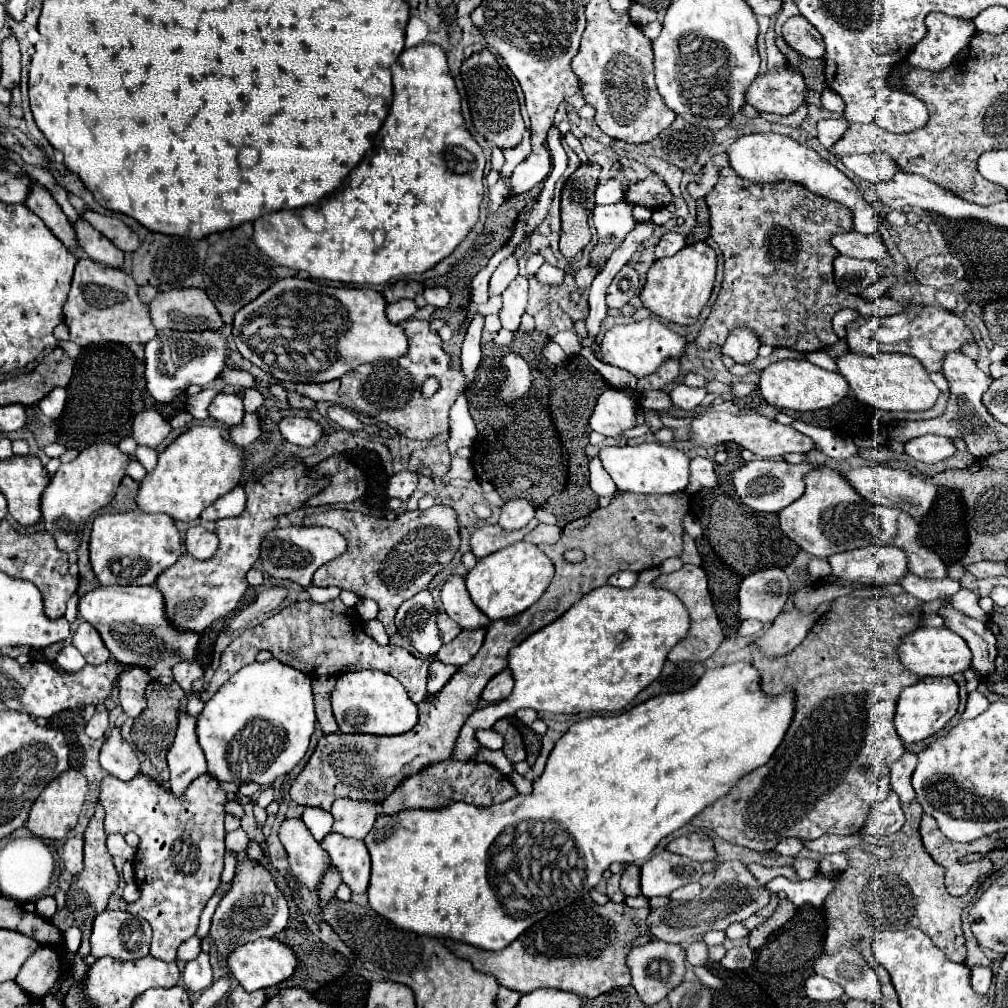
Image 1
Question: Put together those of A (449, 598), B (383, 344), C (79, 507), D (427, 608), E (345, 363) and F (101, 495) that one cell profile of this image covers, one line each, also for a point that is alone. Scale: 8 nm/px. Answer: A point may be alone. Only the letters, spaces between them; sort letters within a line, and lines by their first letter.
A
B E
C F
D

